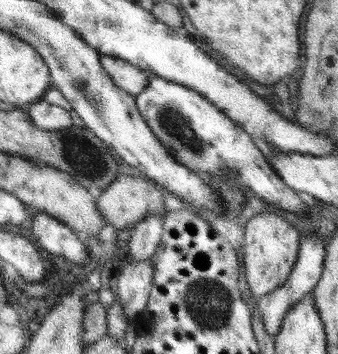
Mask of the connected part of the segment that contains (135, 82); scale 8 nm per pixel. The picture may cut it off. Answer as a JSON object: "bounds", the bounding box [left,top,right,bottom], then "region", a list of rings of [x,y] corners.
{"bounds":[98,55,153,98],"region":[[[101,55],[101,60],[98,64],[111,76],[116,86],[125,90],[133,98],[137,98],[144,88],[149,86],[149,80],[153,75],[113,56]]]}

